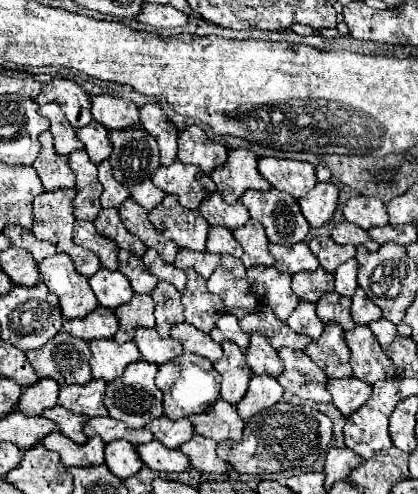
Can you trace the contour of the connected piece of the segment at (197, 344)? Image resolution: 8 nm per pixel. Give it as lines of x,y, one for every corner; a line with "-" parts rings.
181,322
177,326
171,328
171,338
179,340
185,348
185,352
193,352
193,354
199,354
199,356
205,356
209,358
211,362
217,362
221,356
223,356
223,350
221,346
217,346
209,334
193,328
191,324
187,322

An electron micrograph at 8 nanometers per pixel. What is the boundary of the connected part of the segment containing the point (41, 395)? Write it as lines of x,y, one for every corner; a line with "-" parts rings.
41,378
33,386
27,386
19,398
19,410
29,416
39,416
45,408
53,408
57,404
59,384
49,378

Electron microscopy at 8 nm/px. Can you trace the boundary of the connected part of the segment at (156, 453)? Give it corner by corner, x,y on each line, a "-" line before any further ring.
159,440
139,444
137,452
145,466
159,472
183,472
189,468
189,458
181,450
165,448

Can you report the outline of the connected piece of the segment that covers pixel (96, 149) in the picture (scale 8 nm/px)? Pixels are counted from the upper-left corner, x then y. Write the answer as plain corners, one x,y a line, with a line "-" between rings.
93,120
91,124
77,130
77,138
83,142
91,162
99,164
99,162
109,158
111,144
109,144
109,132
105,130
105,126
101,126

